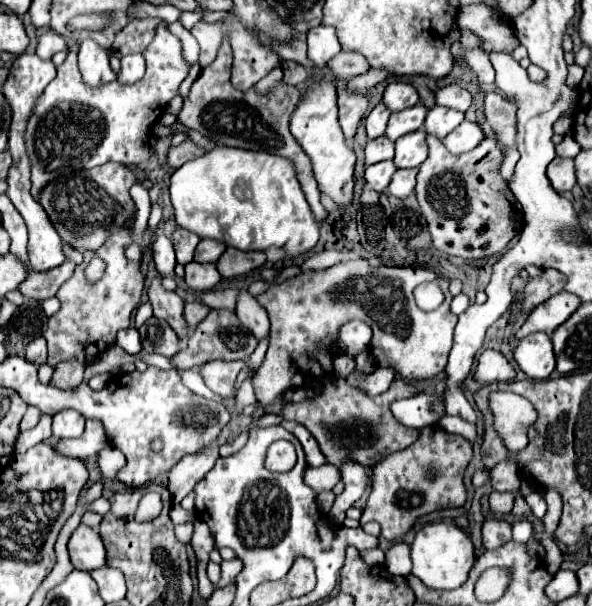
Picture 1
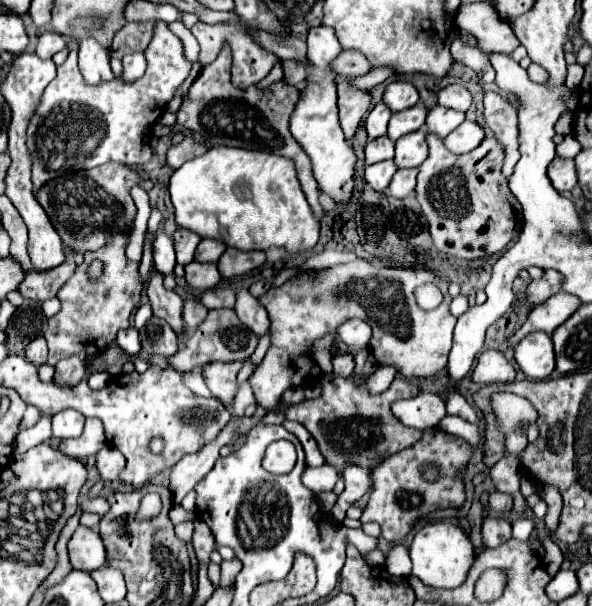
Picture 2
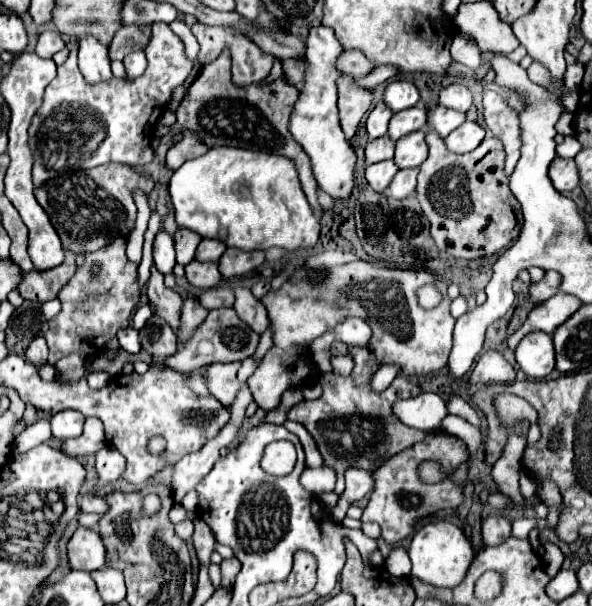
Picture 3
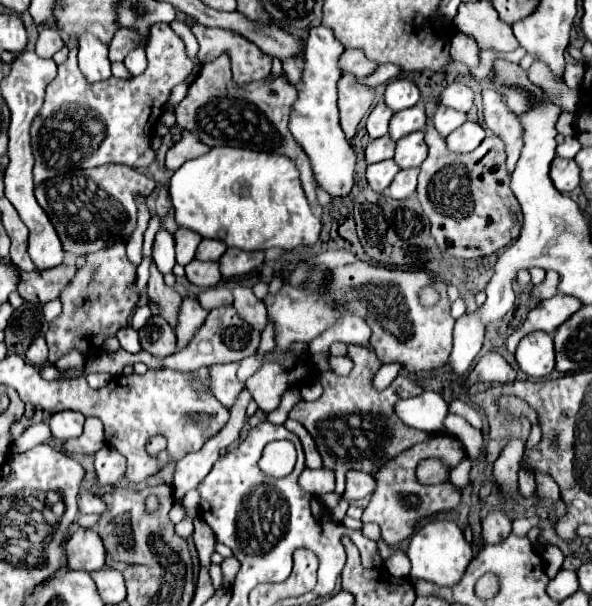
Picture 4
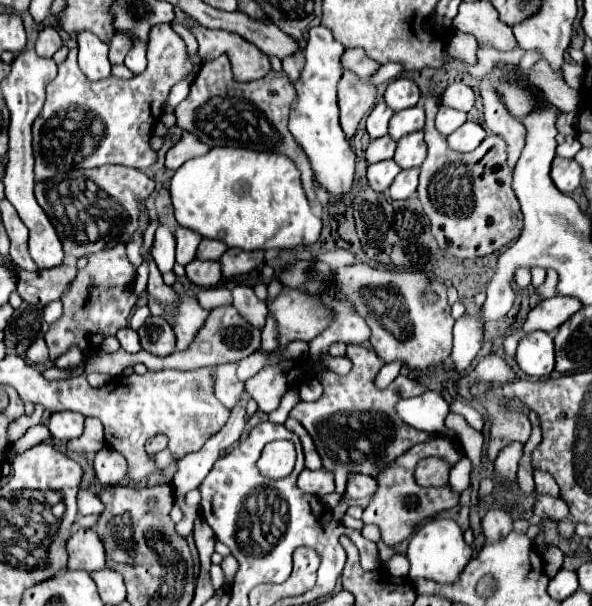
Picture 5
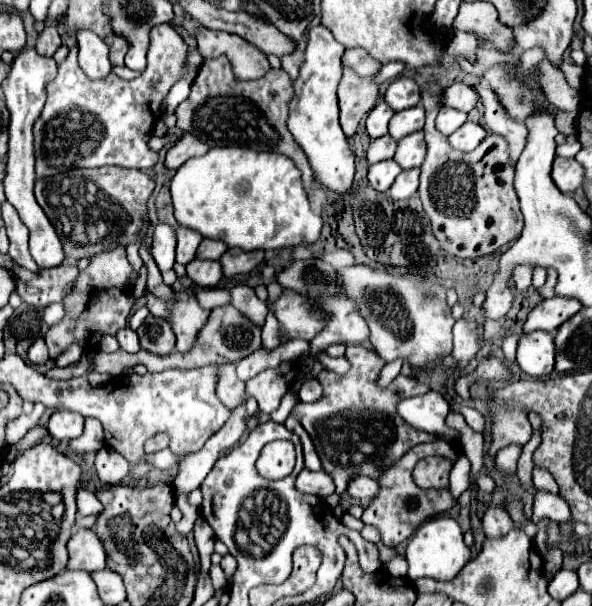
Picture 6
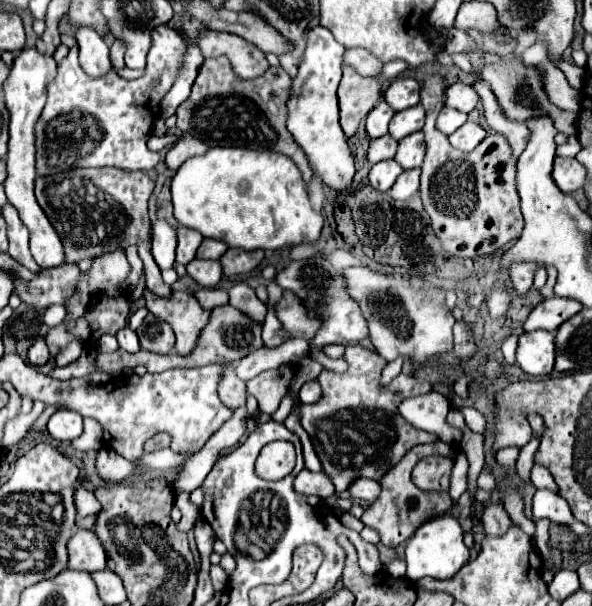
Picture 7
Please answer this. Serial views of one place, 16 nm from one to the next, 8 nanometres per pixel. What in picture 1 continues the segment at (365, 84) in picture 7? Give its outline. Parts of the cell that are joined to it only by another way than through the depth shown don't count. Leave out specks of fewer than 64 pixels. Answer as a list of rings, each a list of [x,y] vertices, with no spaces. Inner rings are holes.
[[[346,90],[338,92],[338,122],[348,142],[354,138],[358,122],[366,114],[366,108],[368,108],[368,98],[364,94],[352,94]]]

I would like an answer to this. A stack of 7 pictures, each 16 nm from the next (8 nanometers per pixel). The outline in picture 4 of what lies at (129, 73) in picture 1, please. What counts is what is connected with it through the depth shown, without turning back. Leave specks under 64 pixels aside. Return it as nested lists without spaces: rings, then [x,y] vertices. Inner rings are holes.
[[[140,46],[140,48],[132,50],[132,52],[130,52],[130,54],[124,58],[124,66],[126,66],[126,70],[128,70],[128,74],[130,74],[132,78],[140,76],[140,74],[146,70],[146,56],[144,56],[144,46]]]

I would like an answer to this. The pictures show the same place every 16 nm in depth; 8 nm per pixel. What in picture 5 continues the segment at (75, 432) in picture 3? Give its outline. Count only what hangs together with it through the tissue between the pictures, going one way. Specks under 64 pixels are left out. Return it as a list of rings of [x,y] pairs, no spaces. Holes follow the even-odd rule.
[[[56,412],[50,416],[50,432],[52,432],[52,438],[56,440],[72,440],[72,438],[78,438],[82,434],[82,426],[84,426],[84,416],[76,414],[76,412]]]

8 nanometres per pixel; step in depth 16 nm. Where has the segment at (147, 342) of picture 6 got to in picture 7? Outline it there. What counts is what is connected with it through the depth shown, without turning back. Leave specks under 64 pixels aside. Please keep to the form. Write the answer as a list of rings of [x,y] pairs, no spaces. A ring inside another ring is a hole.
[[[148,314],[142,322],[142,326],[136,330],[140,338],[140,346],[148,352],[156,354],[170,354],[174,348],[174,332],[168,322],[156,318],[154,314]]]

